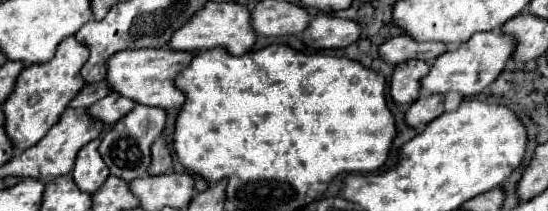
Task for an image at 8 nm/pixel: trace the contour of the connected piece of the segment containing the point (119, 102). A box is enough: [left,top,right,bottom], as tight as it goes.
[88,93,134,127]

